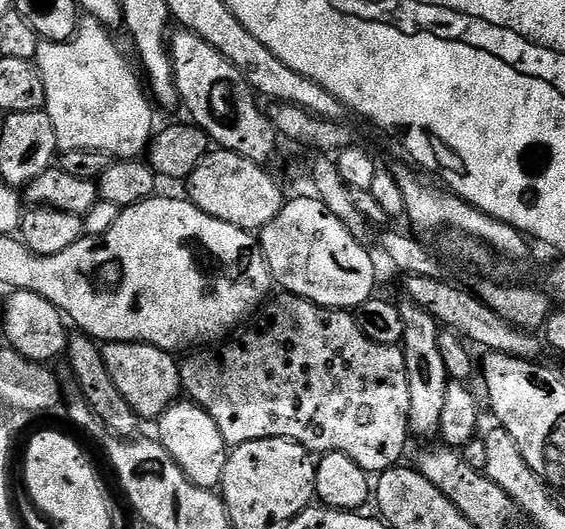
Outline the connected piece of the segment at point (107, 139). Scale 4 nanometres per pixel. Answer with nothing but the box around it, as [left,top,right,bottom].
[36,17,155,160]

